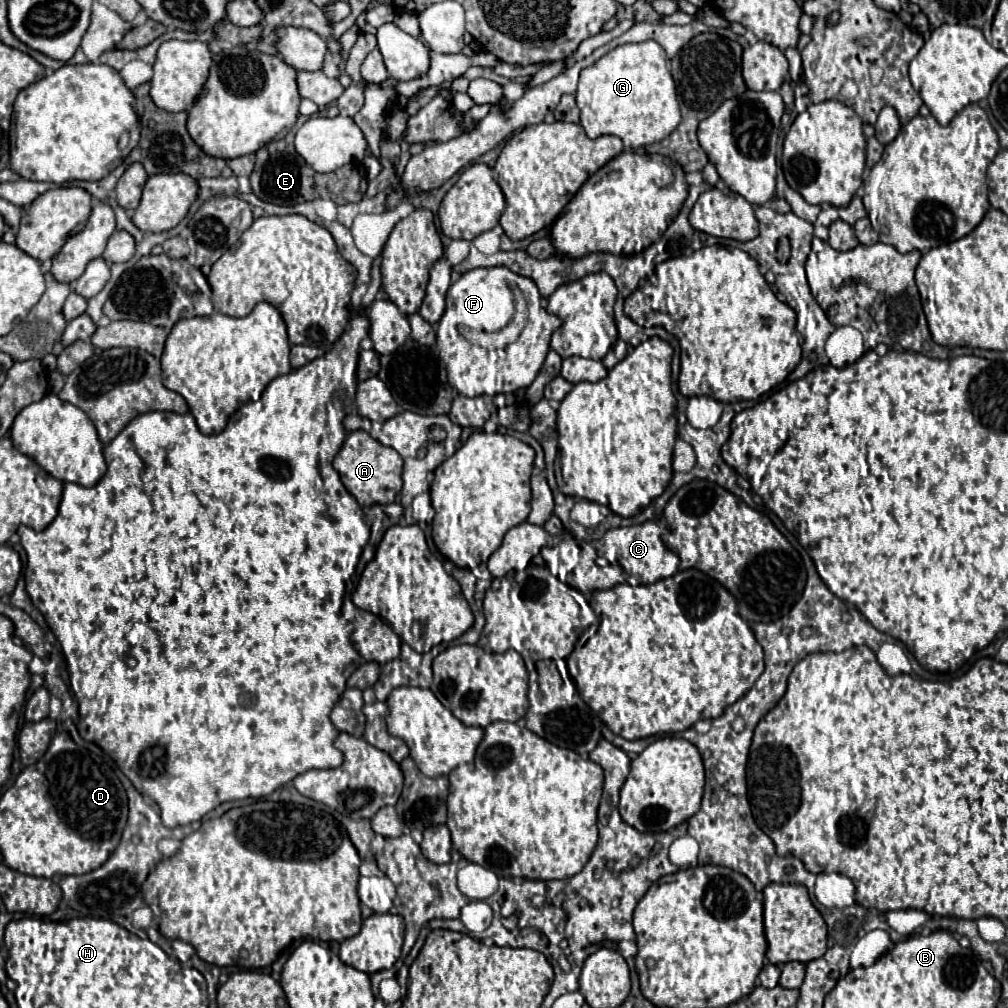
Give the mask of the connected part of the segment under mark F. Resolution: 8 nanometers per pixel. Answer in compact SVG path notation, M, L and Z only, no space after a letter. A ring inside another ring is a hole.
M475 268L475 270L461 274L447 290L447 308L445 308L443 318L437 324L437 348L439 348L441 360L447 364L449 384L459 394L463 394L467 398L475 398L475 396L483 396L483 394L495 396L495 394L501 394L501 392L515 392L519 388L529 386L535 380L535 376L539 374L539 370L545 362L545 356L549 352L551 334L559 326L561 326L561 320L557 316L547 314L547 310L541 306L541 294L539 294L537 286L533 284L533 280L529 280L525 276L517 276L509 268ZM511 288L519 288L521 292L525 292L525 302L527 302L525 328L521 330L519 338L513 344L507 344L501 350L483 348L479 344L479 332L497 332L507 322L511 322L511 318L515 314L515 294L513 294Z

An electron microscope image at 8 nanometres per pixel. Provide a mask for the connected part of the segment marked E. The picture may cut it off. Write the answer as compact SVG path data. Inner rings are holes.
M299 116L299 122L287 132L283 140L273 140L257 152L255 170L249 176L253 194L271 204L301 204L301 202L315 200L315 198L331 198L335 204L349 204L349 202L361 200L363 196L359 194L359 182L363 174L361 174L359 164L345 164L337 168L335 172L319 174L319 172L313 172L313 168L309 168L305 160L301 160L301 156L297 156L293 138L295 138L297 128L305 120L307 120L305 116Z

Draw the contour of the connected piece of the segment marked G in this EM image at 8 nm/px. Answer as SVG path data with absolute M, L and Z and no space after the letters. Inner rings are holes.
M653 40L617 46L593 66L583 68L575 98L587 136L619 136L625 150L661 142L681 122L676 86L667 68L665 50Z

